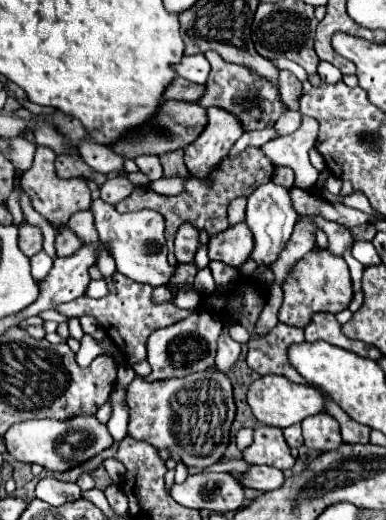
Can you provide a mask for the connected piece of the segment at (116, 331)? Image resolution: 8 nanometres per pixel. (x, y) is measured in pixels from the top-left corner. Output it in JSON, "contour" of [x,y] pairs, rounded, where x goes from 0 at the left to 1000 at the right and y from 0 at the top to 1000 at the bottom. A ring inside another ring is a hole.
{"contour":[[[301,521],[290,529],[290,540],[301,548],[301,567],[275,567],[264,575],[238,575],[238,571],[212,567],[212,571],[202,571],[202,575],[161,587],[161,590],[145,590],[145,598],[171,606],[171,610],[212,610],[212,606],[244,610],[264,625],[264,633],[280,640],[280,648],[301,660],[301,667],[321,683],[326,698],[352,702],[352,698],[378,690],[378,652],[399,633],[461,621],[466,613],[482,613],[497,598],[456,590],[451,579],[404,583],[394,571],[399,567],[394,548],[352,544],[352,540],[332,537],[326,529],[316,529],[311,521]]]}

